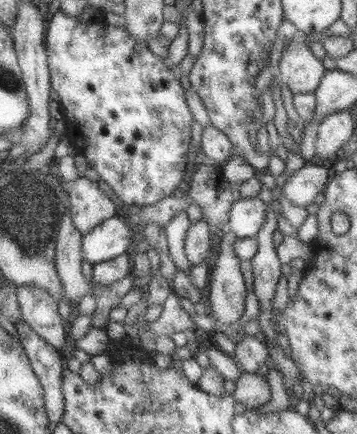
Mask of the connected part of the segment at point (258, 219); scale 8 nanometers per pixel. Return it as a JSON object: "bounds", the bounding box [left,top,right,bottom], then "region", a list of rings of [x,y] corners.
{"bounds":[229,198,270,239],"region":[[[236,198],[229,215],[229,230],[237,239],[257,237],[266,224],[270,207],[260,198]]]}

